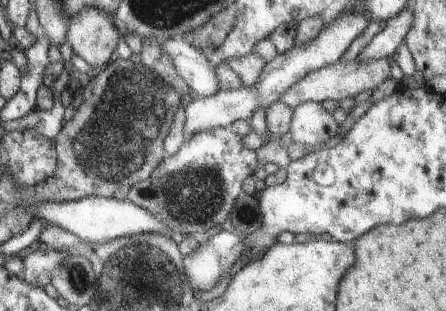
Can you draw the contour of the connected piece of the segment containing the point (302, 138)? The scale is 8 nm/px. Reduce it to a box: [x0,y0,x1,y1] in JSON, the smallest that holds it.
[289,101,339,146]

